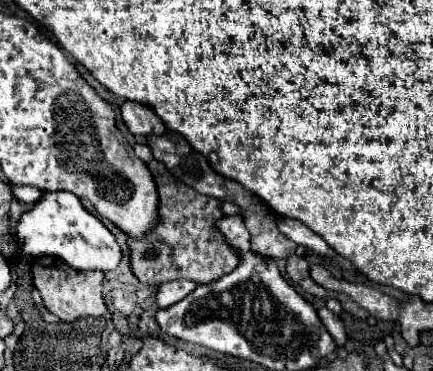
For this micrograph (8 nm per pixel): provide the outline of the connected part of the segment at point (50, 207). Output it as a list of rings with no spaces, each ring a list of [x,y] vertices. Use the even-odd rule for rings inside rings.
[[[67,191],[43,193],[41,199],[21,215],[17,223],[17,235],[23,253],[33,257],[51,255],[77,271],[111,271],[121,259],[121,247],[117,245],[113,233],[81,205],[77,195]]]

